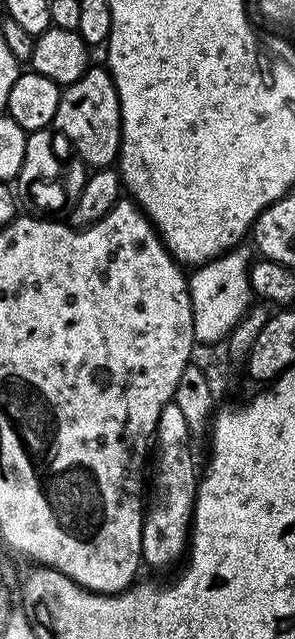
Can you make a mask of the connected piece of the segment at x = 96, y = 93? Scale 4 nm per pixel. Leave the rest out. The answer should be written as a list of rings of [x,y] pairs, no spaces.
[[[89,67],[74,83],[63,86],[52,125],[72,144],[73,154],[93,170],[107,169],[119,158],[120,100],[107,68]]]

